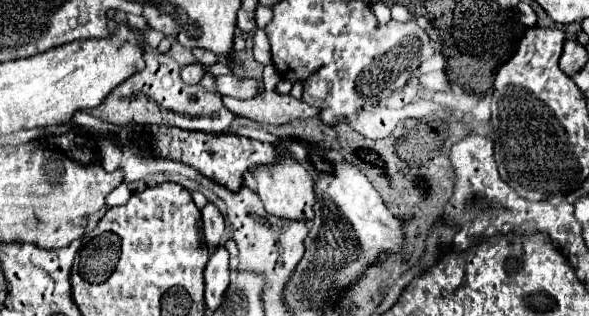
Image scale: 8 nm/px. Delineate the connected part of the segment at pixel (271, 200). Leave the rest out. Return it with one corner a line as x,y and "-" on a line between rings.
285,150
279,156
279,160
273,164
255,166
251,174
257,180
257,194
269,214
279,218
293,218
293,220
313,218
313,202
315,202
313,176
303,164
295,160
295,156
289,150

